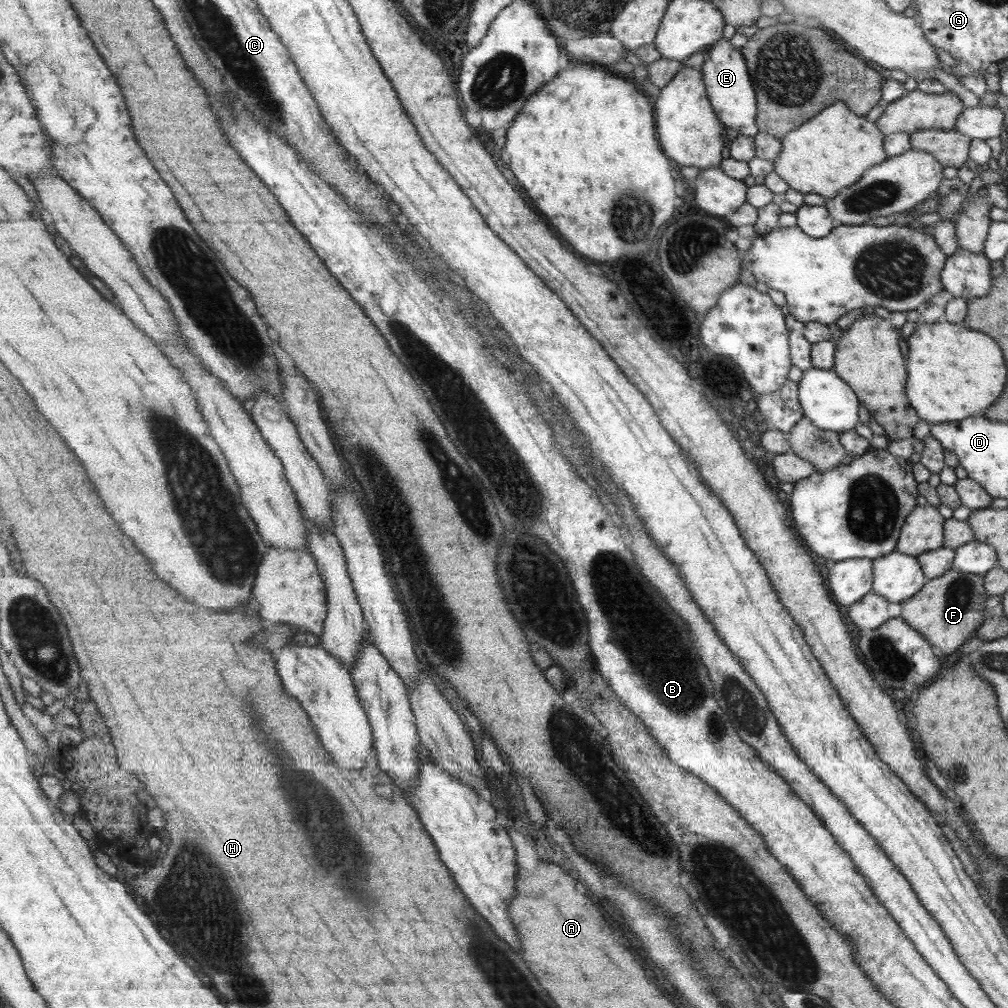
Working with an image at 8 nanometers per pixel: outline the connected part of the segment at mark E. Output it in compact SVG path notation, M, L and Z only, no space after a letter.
M720 39L707 47L704 54L702 71L704 72L705 88L717 118L719 118L721 125L725 126L725 129L735 130L737 135L752 138L755 133L758 133L755 124L755 91L751 86L743 54L739 50L733 49L729 41L721 42Z

